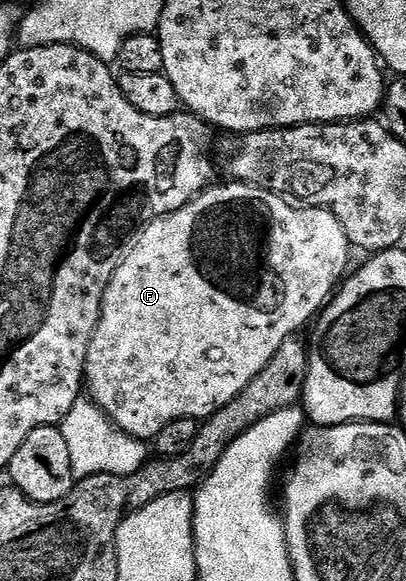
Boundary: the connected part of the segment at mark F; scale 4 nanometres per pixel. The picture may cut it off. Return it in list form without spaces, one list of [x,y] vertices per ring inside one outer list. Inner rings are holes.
[[[228,183],[221,184],[218,188],[206,188],[187,206],[145,225],[132,241],[125,259],[115,270],[105,291],[99,324],[95,326],[95,334],[87,350],[85,384],[93,403],[113,421],[113,425],[136,440],[152,441],[159,434],[159,430],[163,430],[163,426],[167,426],[167,422],[172,420],[187,418],[204,422],[223,410],[223,406],[230,404],[247,387],[251,378],[255,378],[255,374],[259,374],[259,370],[263,370],[263,366],[271,362],[275,350],[283,346],[285,339],[298,335],[302,331],[300,328],[305,323],[308,325],[320,313],[346,275],[345,267],[349,264],[351,245],[335,214],[331,214],[326,208],[298,206],[278,193],[250,184]]]

